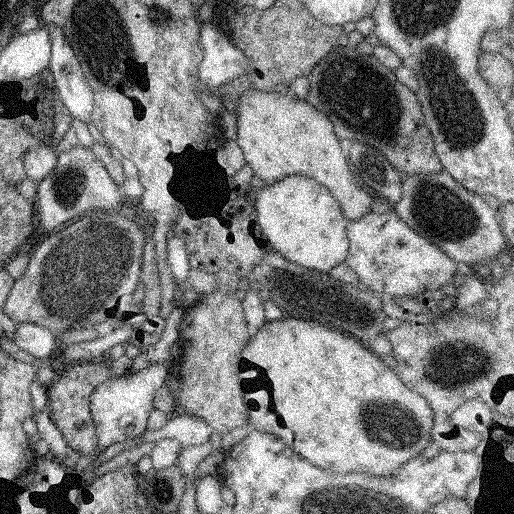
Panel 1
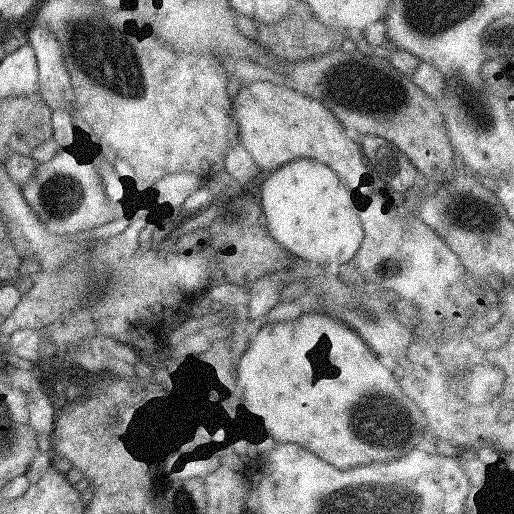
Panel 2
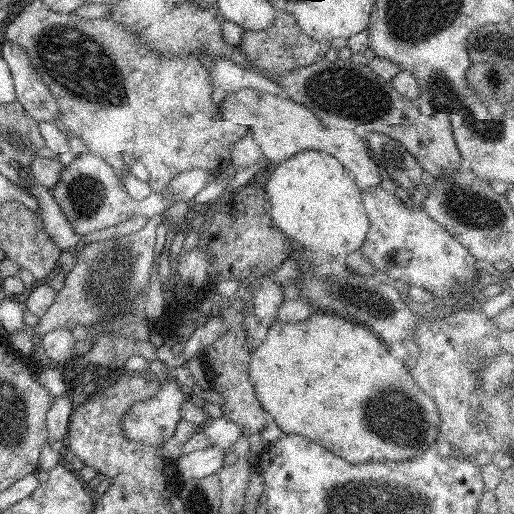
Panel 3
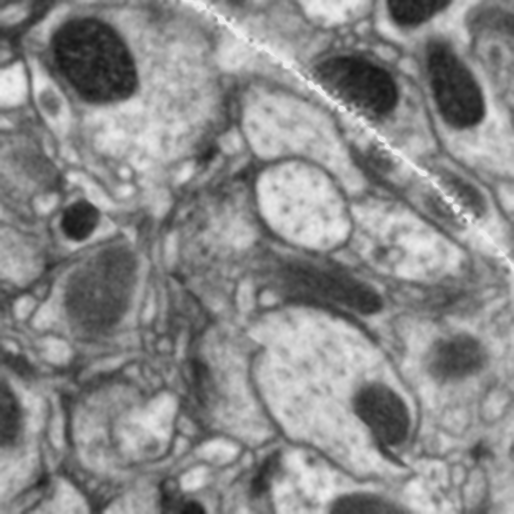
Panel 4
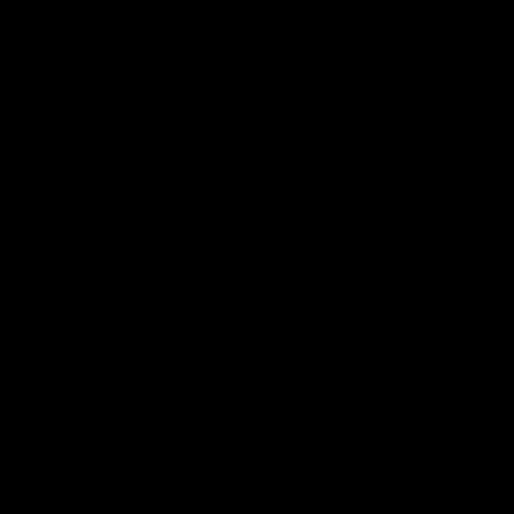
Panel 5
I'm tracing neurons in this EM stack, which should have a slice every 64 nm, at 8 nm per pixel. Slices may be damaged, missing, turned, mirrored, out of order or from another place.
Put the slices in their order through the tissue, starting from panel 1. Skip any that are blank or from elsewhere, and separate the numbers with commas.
1, 4, 3, 2

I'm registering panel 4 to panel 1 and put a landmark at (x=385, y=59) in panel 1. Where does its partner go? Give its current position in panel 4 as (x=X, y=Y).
(x=379, y=53)

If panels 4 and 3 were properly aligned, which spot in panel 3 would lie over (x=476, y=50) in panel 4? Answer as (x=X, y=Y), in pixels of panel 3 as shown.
(x=475, y=73)

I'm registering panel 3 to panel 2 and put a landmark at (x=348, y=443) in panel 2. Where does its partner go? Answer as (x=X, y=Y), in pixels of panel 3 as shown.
(x=359, y=437)

